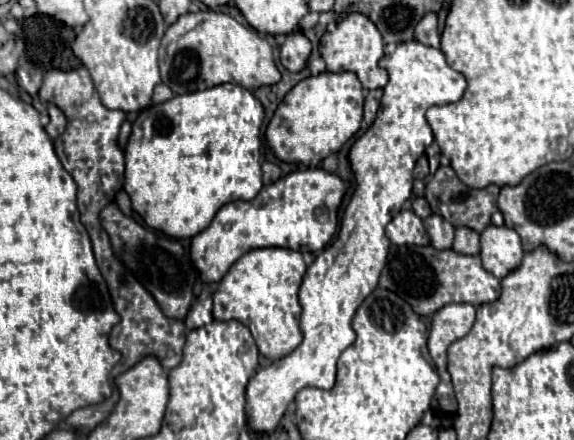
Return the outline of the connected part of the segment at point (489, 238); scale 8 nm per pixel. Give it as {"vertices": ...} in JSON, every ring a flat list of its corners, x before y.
{"vertices":[[489,226,481,232,481,262,493,276,503,278,523,260,519,234,507,226]]}

